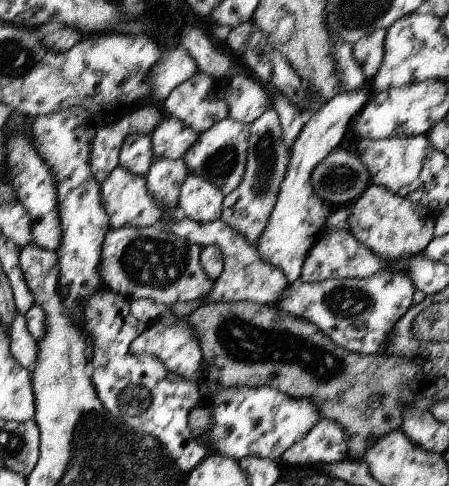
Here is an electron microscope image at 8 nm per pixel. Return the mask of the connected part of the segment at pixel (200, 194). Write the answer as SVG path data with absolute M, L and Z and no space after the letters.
M189 174L181 184L178 208L197 223L213 223L223 218L223 192L207 179Z

